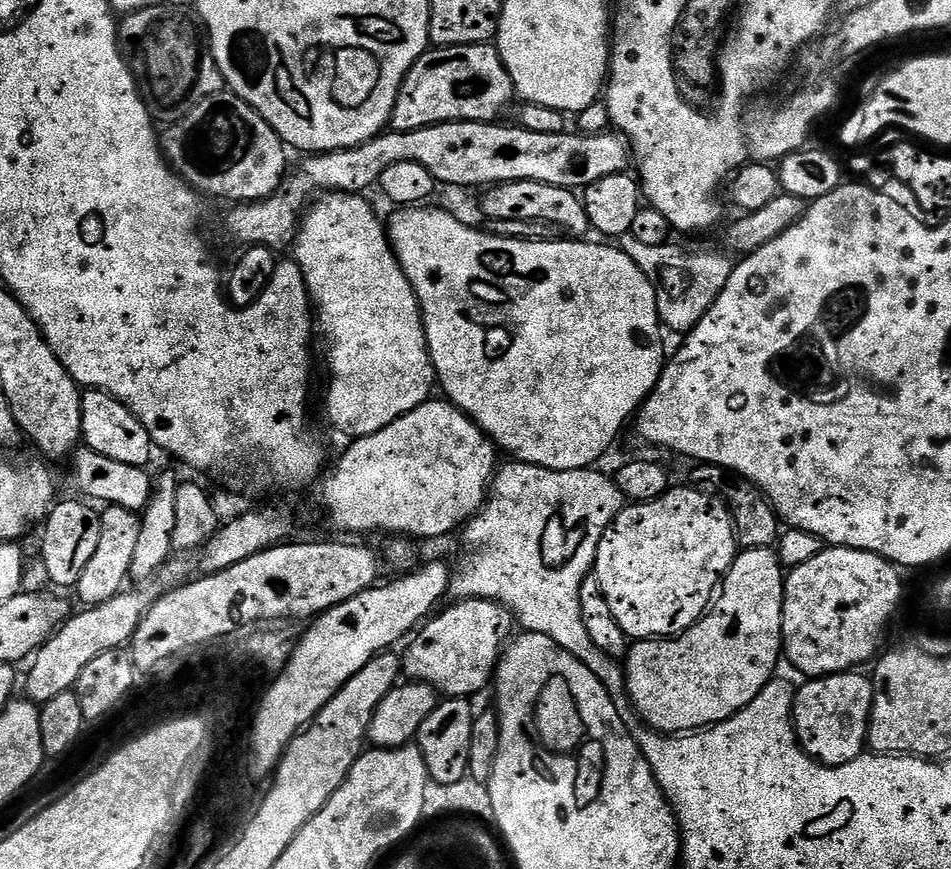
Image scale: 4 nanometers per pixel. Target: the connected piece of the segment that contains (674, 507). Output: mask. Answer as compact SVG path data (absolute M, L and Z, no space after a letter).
M672 486L669 487L667 492L663 492L657 500L629 503L619 512L616 520L602 534L602 542L598 542L594 579L598 582L598 586L606 598L606 606L610 606L610 614L614 614L618 626L622 626L622 630L633 641L667 638L685 632L690 626L697 624L701 616L707 612L708 605L712 603L714 593L719 589L724 575L730 570L732 563L736 561L738 551L736 527L732 524L732 511L728 509L727 503L719 495L705 492L695 486L687 487L676 488L676 486Z

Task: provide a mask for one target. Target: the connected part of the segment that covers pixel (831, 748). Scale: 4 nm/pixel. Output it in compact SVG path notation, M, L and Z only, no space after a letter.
M856 670L836 672L833 676L822 676L809 679L795 693L792 701L792 731L803 752L810 759L820 764L828 764L831 768L842 766L851 760L857 760L865 751L868 739L868 719L872 713L873 681L868 680Z

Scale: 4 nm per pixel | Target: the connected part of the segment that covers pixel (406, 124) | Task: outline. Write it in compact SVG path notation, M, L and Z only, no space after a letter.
M495 43L455 44L449 48L436 46L423 52L406 74L392 111L390 128L393 132L409 132L419 128L429 128L431 124L451 124L454 120L487 124L503 117L500 115L511 106L515 96L516 88L512 85L510 74L502 62Z

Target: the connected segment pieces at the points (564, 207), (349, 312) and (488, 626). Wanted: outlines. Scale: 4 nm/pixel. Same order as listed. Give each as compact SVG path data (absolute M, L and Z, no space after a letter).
M515 180L509 184L489 187L485 192L488 193L481 198L480 208L488 220L539 222L539 224L551 224L553 228L572 238L584 238L589 235L587 232L590 232L590 225L586 206L583 199L571 188L550 186L529 180Z
M330 192L313 199L294 237L294 259L304 275L319 331L320 328L324 331L328 343L328 368L332 377L328 380L328 401L324 408L329 422L352 440L386 430L390 422L425 404L438 384L428 353L420 303L392 252L385 221L376 217L366 197L355 192Z
M473 598L451 606L441 616L433 615L407 641L408 649L402 652L402 672L409 681L436 689L441 697L473 698L493 683L494 665L513 635L514 617L495 600Z

